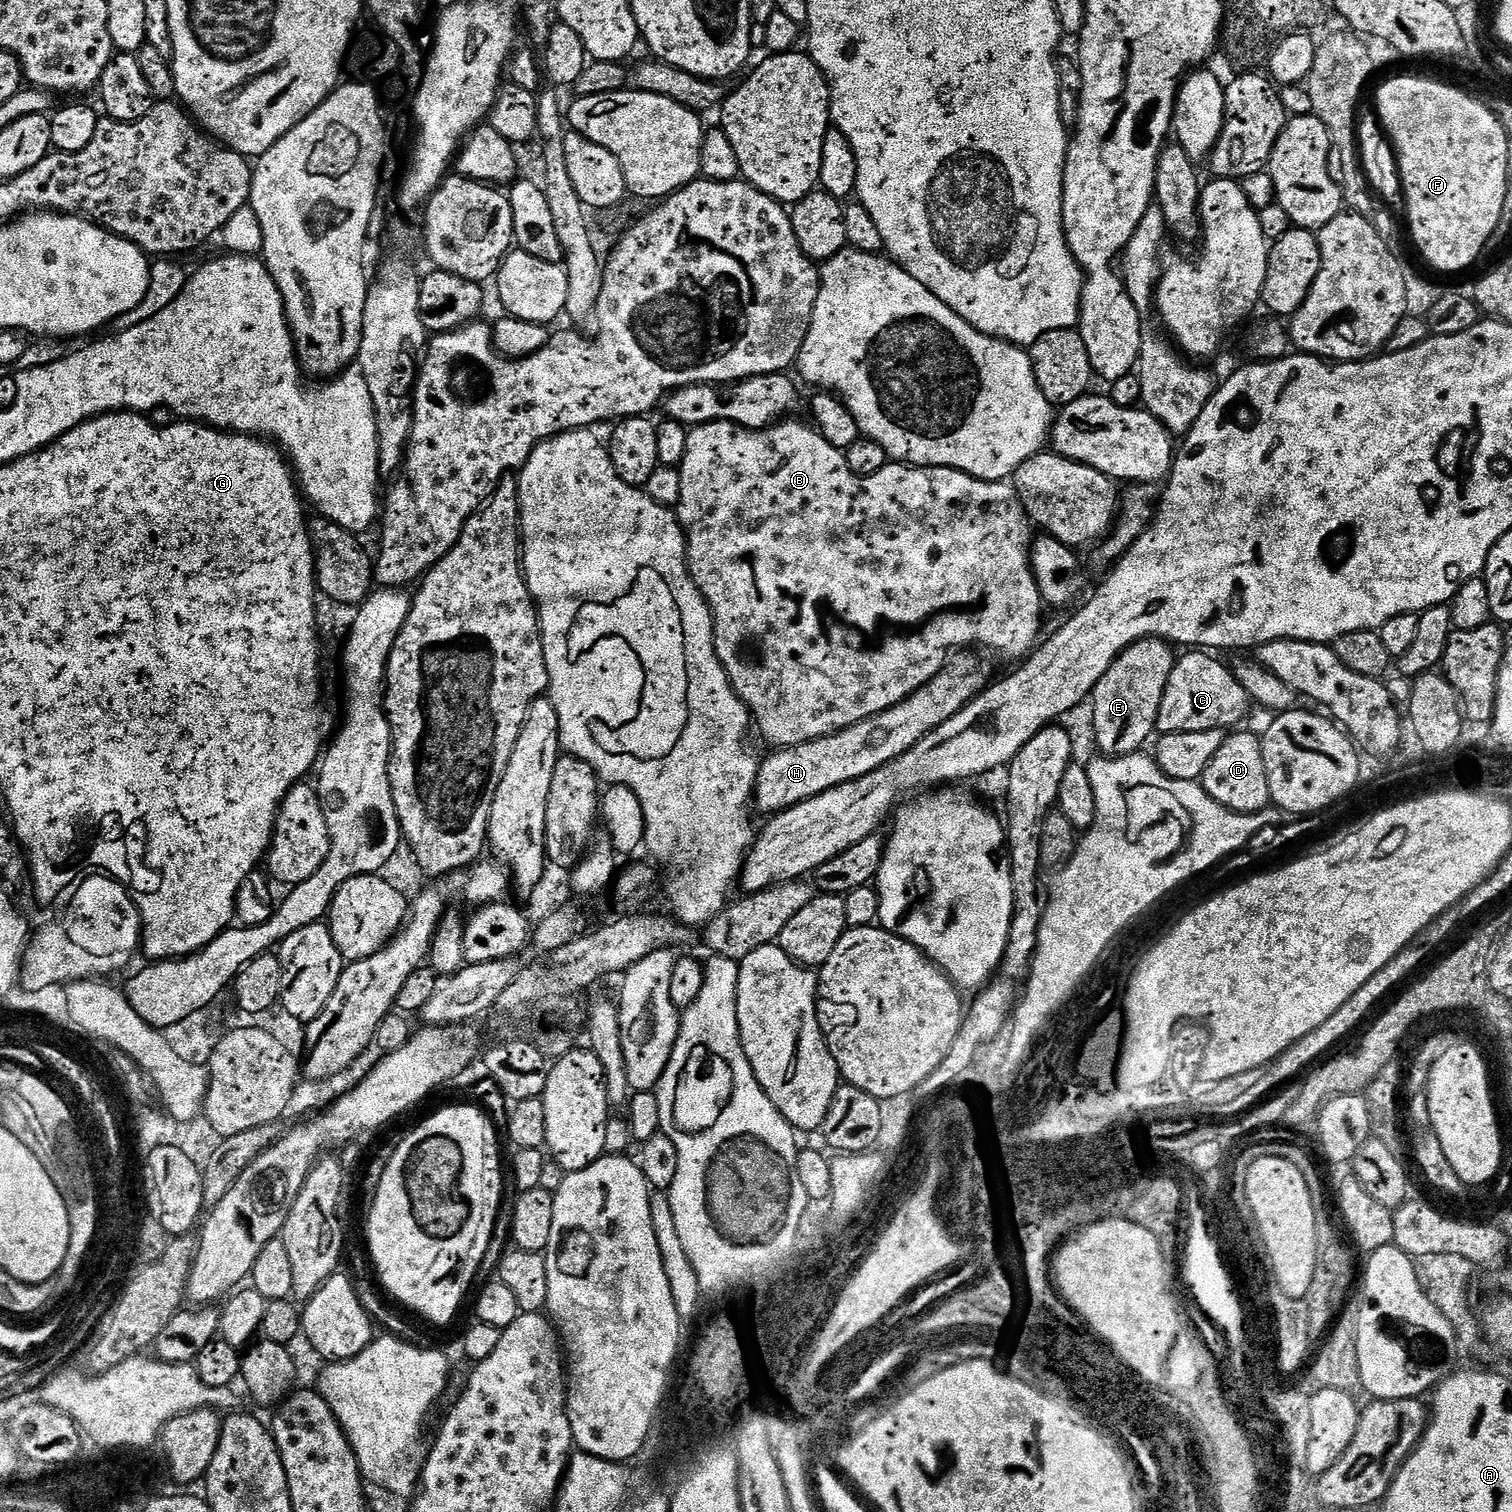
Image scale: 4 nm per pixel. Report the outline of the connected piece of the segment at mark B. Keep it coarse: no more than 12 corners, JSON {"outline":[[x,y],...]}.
{"outline":[[695,425],[674,506],[761,738],[1041,639],[1011,483]]}

